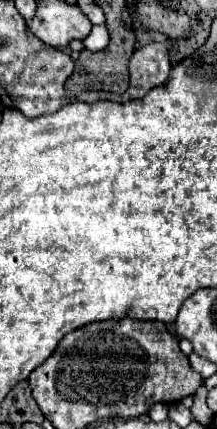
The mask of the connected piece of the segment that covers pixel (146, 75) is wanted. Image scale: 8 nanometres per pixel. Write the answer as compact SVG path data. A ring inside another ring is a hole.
M150 43L136 49L130 59L130 87L120 97L120 101L130 101L144 97L152 87L162 85L170 73L168 49L164 43Z

